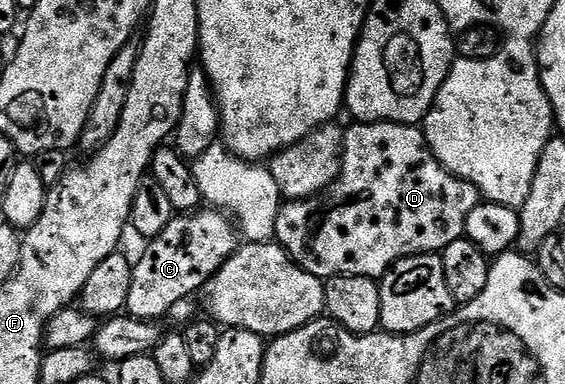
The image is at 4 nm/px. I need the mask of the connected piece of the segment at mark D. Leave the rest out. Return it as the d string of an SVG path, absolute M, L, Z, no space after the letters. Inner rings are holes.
M385 120L353 122L350 125L350 128L348 126L344 129L345 144L341 147L341 173L337 175L336 180L316 198L290 200L282 203L277 215L275 240L289 253L289 257L303 270L318 276L322 282L330 280L332 276L371 276L380 278L403 258L422 256L428 252L439 254L447 246L451 246L451 242L462 239L467 226L467 214L471 214L471 210L475 210L475 206L479 203L479 193L475 185L459 179L455 174L451 174L437 161L435 154L425 142L424 131L420 127L411 124L388 124Z

